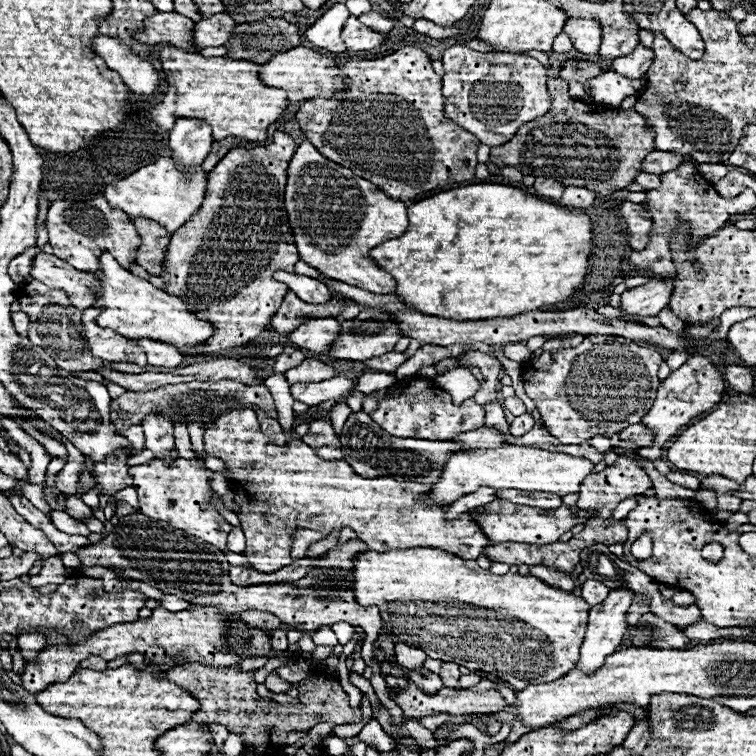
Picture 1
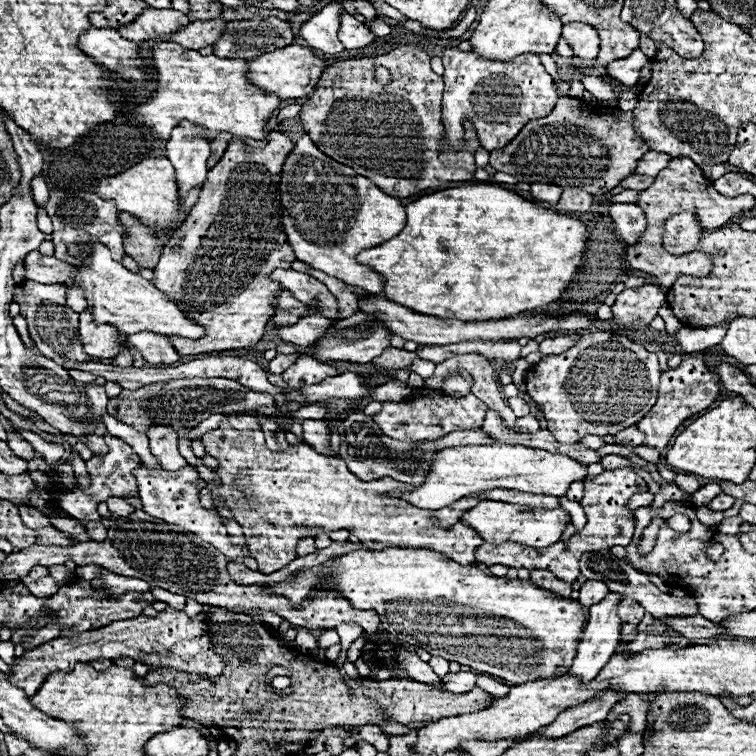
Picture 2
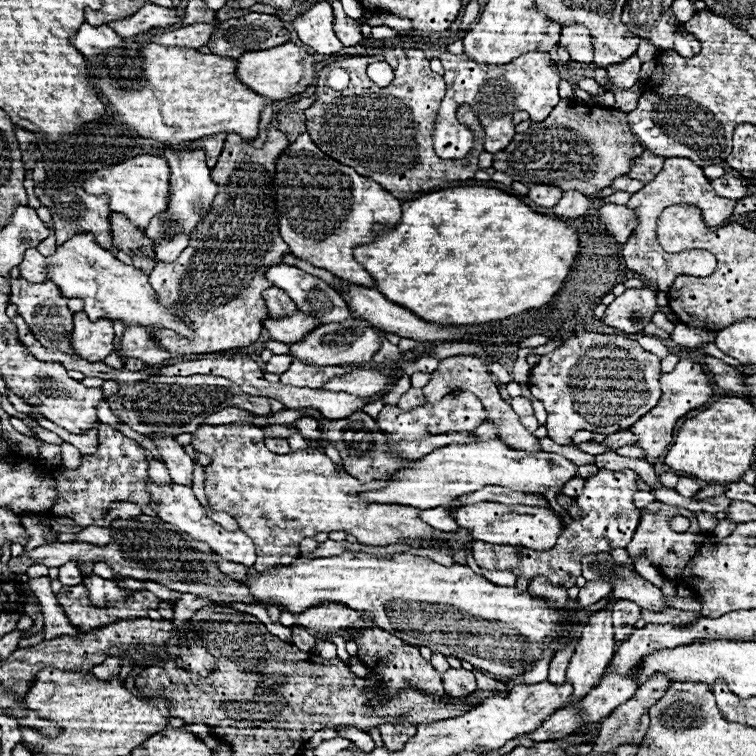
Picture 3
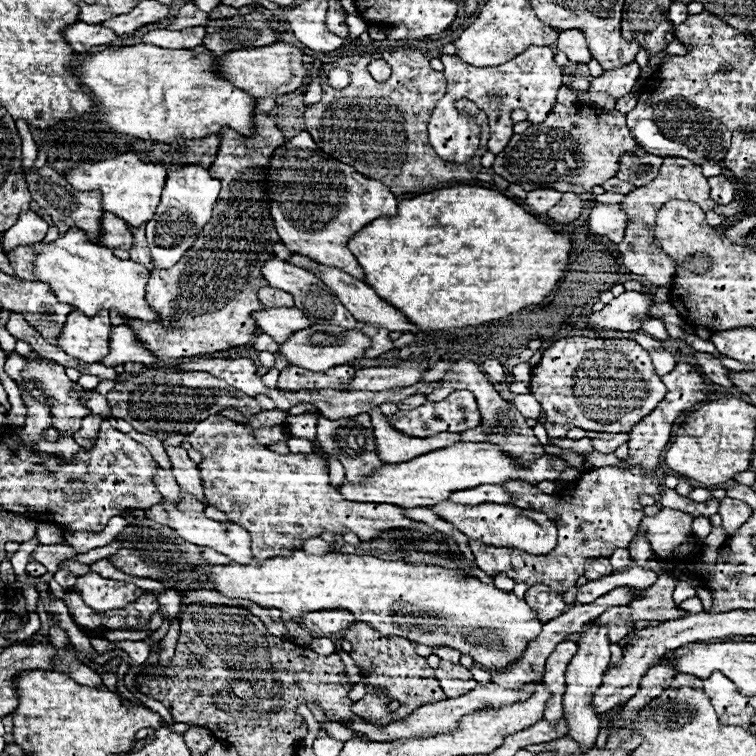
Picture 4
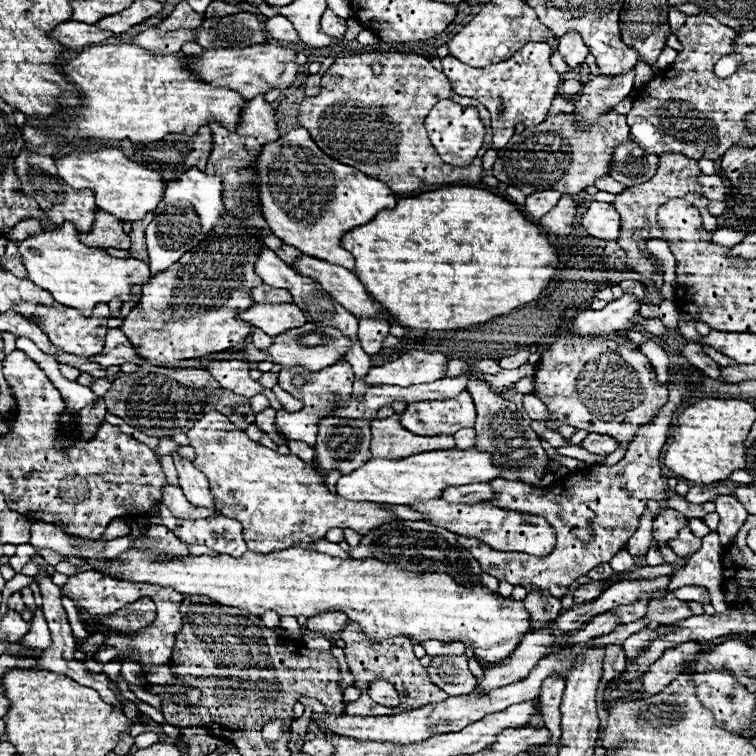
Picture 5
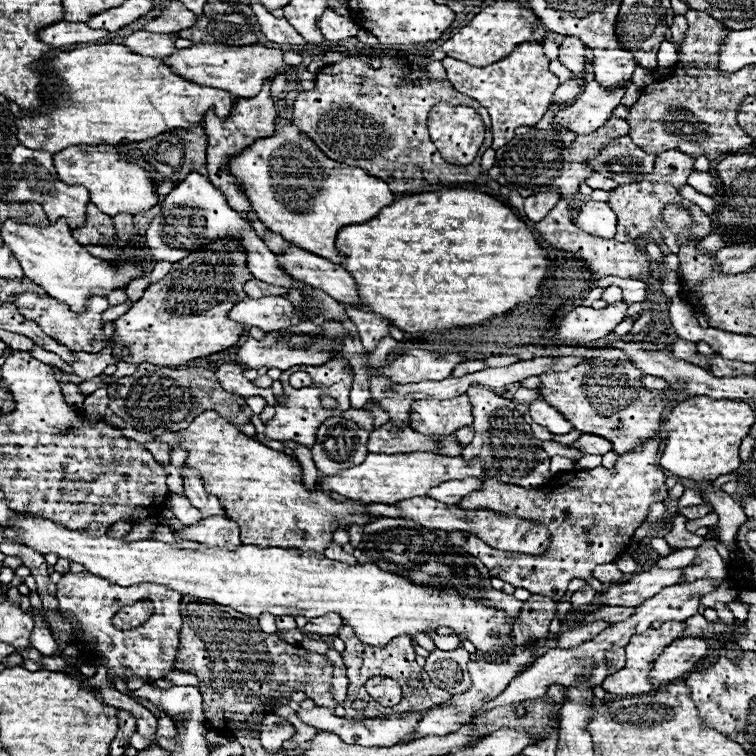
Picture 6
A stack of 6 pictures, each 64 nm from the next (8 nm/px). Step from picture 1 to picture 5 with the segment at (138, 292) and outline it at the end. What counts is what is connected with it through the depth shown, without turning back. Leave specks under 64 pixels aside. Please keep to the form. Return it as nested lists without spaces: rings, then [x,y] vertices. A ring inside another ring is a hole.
[[[64,222],[56,232],[42,232],[40,236],[16,242],[22,254],[22,260],[28,270],[28,278],[34,284],[46,288],[56,302],[80,310],[84,316],[90,316],[96,304],[108,304],[118,298],[120,302],[132,300],[132,286],[146,284],[150,278],[148,264],[134,258],[114,258],[104,252],[104,248],[86,246],[78,238],[74,224]]]

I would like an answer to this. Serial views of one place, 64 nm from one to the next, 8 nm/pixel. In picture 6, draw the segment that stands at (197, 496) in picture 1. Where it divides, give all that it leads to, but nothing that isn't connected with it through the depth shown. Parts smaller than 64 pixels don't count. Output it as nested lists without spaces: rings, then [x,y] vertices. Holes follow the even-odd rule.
[[[224,516],[204,518],[192,526],[184,526],[180,530],[176,530],[176,534],[182,540],[200,542],[200,544],[206,544],[210,548],[236,550],[242,546],[238,524],[230,518],[224,518]]]

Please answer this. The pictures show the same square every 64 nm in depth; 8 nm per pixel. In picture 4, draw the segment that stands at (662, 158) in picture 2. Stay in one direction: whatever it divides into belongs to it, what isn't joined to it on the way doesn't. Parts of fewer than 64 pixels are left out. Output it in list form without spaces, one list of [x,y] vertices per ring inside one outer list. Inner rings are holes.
[[[648,152],[640,154],[640,156],[638,154],[624,154],[616,178],[632,182],[636,186],[648,184],[658,176],[660,164],[662,164],[662,158],[648,154]]]

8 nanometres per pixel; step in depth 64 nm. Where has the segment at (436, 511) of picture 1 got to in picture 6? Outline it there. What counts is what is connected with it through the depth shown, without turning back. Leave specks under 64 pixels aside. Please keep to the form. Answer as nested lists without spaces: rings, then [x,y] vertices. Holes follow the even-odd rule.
[[[214,410],[202,412],[198,418],[194,418],[194,422],[186,430],[178,434],[184,436],[180,444],[188,448],[186,464],[190,468],[200,470],[206,490],[218,496],[222,508],[226,510],[226,516],[240,524],[240,538],[244,544],[254,544],[260,548],[296,548],[302,552],[312,550],[322,554],[326,544],[330,544],[332,532],[336,530],[338,522],[344,522],[346,526],[358,524],[364,528],[366,524],[372,522],[372,518],[376,518],[366,512],[366,504],[336,502],[322,488],[308,490],[302,482],[302,468],[296,458],[256,442],[254,438],[240,432],[234,424],[230,424],[226,418],[222,418]]]

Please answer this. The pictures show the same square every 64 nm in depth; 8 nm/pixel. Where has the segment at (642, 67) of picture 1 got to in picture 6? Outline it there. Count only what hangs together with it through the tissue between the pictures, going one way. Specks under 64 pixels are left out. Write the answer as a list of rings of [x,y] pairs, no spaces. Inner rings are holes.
[[[592,80],[584,86],[582,94],[578,94],[572,106],[556,114],[554,122],[560,126],[568,126],[576,134],[590,134],[608,120],[630,84],[632,82],[628,80],[620,88],[604,88],[600,86],[600,82]]]

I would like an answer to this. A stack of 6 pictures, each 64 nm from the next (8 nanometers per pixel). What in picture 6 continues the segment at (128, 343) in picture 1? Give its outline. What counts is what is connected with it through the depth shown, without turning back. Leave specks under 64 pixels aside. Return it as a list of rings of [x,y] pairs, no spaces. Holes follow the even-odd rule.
[[[32,292],[28,294],[20,294],[16,296],[14,304],[18,306],[20,314],[24,314],[28,320],[34,320],[36,324],[40,324],[44,328],[44,332],[54,338],[58,344],[66,346],[70,352],[100,352],[104,348],[104,324],[102,324],[102,314],[108,310],[108,298],[102,298],[102,296],[94,296],[90,298],[88,302],[88,308],[84,314],[76,314],[72,312],[66,304],[60,304],[56,300],[52,300],[50,296],[46,298],[40,298],[40,296],[34,296]]]

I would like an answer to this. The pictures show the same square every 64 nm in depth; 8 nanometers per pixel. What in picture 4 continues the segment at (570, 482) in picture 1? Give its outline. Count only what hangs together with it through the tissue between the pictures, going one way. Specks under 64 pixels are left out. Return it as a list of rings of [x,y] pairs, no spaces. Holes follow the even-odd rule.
[[[458,442],[448,448],[440,448],[428,454],[422,454],[410,462],[402,464],[384,464],[368,478],[368,482],[358,484],[342,484],[340,492],[354,502],[378,502],[378,504],[396,504],[402,508],[424,508],[434,506],[450,498],[452,492],[478,488],[480,484],[506,484],[510,480],[528,482],[538,486],[544,480],[560,480],[560,474],[568,470],[562,458],[544,454],[532,464],[524,466],[516,458],[510,458],[500,450],[498,444],[492,442]]]

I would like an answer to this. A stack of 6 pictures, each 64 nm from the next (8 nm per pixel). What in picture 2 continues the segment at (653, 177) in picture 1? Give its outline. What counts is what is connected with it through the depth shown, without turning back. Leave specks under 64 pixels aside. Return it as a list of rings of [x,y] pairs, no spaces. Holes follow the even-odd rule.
[[[632,174],[628,180],[622,180],[622,188],[626,188],[626,190],[638,190],[638,192],[642,192],[644,188],[648,188],[650,184],[654,182],[654,178],[650,178],[650,176],[642,176],[642,174]]]

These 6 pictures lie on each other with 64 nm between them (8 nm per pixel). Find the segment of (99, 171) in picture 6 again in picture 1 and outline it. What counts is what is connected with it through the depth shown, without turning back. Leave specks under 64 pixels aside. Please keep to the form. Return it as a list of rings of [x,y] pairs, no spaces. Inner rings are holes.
[[[158,158],[154,164],[140,168],[128,178],[106,186],[104,196],[108,198],[112,208],[126,212],[130,218],[146,218],[158,222],[172,234],[178,228],[182,228],[182,224],[190,222],[192,214],[200,210],[200,206],[204,204],[206,188],[208,188],[208,172],[204,172],[202,166],[196,168],[196,176],[186,178],[176,168],[172,158]]]

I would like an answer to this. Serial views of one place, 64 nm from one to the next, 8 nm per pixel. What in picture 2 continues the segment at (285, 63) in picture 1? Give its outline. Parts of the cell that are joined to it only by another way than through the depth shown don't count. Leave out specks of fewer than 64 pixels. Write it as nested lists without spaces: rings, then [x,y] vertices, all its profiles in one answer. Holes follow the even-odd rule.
[[[290,44],[288,48],[280,48],[276,52],[262,54],[256,60],[250,60],[248,78],[258,88],[268,90],[268,92],[276,92],[282,100],[294,100],[294,98],[308,98],[312,92],[316,92],[318,82],[320,82],[326,68],[328,68],[326,60],[318,58],[312,50],[302,48],[298,44]]]

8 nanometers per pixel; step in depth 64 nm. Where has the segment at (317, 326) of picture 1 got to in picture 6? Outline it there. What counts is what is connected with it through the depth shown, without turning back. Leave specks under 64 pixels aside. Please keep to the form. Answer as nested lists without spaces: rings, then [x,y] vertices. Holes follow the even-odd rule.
[[[246,298],[230,310],[230,318],[264,332],[290,328],[302,322],[300,310],[296,310],[286,298]]]

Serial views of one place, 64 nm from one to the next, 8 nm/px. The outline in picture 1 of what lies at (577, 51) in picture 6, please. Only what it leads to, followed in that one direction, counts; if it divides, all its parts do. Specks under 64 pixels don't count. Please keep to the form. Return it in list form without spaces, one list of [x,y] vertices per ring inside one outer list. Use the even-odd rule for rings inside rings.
[[[570,18],[564,26],[576,50],[584,54],[598,54],[600,46],[600,22],[594,18]]]

